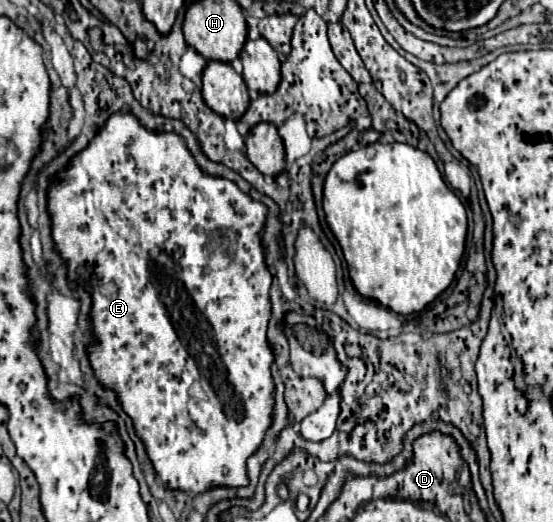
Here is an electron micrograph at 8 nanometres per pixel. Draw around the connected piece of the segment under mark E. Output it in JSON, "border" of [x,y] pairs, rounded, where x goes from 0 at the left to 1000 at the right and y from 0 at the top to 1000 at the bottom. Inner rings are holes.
{"border":[[[231,215],[203,218],[195,234],[184,241],[184,249],[174,257],[174,264],[159,276],[159,284],[148,287],[130,307],[130,318],[108,330],[105,341],[108,349],[94,349],[87,368],[94,452],[105,467],[112,494],[123,502],[123,521],[137,521],[141,536],[166,559],[166,617],[170,617],[170,648],[177,655],[166,659],[159,674],[163,674],[163,697],[174,709],[177,728],[188,739],[206,743],[213,751],[217,770],[228,793],[242,805],[242,820],[250,824],[250,835],[264,851],[264,866],[286,904],[286,916],[293,916],[297,927],[344,946],[369,943],[380,931],[445,931],[448,927],[445,877],[459,870],[474,851],[477,824],[492,808],[488,789],[495,770],[492,766],[495,732],[488,720],[488,697],[495,693],[495,674],[488,670],[481,651],[481,628],[488,613],[485,556],[492,544],[492,525],[481,513],[477,475],[470,467],[470,444],[481,421],[481,395],[459,387],[448,372],[434,368],[434,360],[423,349],[409,341],[373,337],[358,322],[333,268],[322,257],[271,253]],[[383,720],[405,720],[405,732],[398,732],[398,739],[387,739],[394,732],[380,728]],[[354,728],[369,747],[365,762],[354,762],[344,751]]]}

